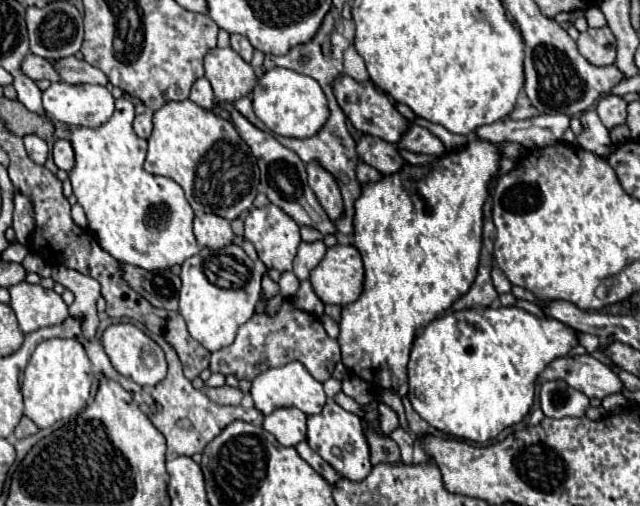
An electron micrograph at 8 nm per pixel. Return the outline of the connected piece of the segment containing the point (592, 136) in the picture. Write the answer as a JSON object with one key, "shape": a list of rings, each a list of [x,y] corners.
{"shape":[[[594,109],[590,111],[584,111],[580,115],[580,121],[582,121],[582,133],[576,137],[578,139],[578,145],[590,153],[596,153],[600,155],[602,159],[606,159],[610,155],[610,133],[608,129],[600,123],[600,117],[596,115]]]}

